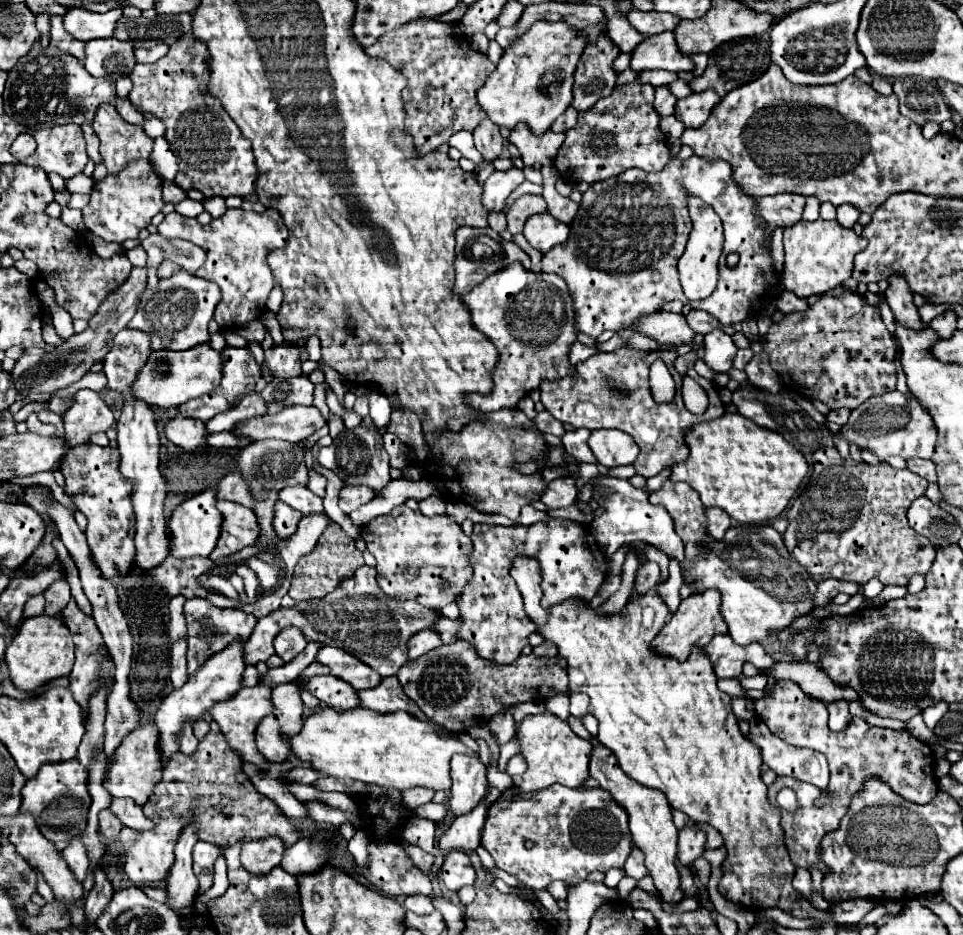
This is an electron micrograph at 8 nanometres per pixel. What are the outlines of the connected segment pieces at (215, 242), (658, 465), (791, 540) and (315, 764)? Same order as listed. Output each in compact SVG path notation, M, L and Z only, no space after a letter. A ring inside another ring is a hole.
M227 209L219 219L213 219L209 225L201 225L197 219L189 219L173 211L161 221L159 235L167 239L187 239L207 251L207 261L197 271L197 275L201 279L217 283L221 289L221 301L215 307L215 321L221 327L241 327L253 319L259 319L265 313L265 301L275 285L265 257L269 251L287 245L289 235L281 215L275 209L267 209L265 213Z
M621 347L613 353L595 353L587 361L577 363L575 377L563 377L559 381L543 381L541 403L561 423L569 423L573 427L585 427L591 431L611 427L611 429L629 433L641 449L641 453L633 465L641 477L649 479L649 477L657 475L661 469L671 467L689 457L685 433L687 433L687 429L691 429L691 425L709 421L709 419L717 419L725 413L723 403L719 401L717 389L711 387L713 383L709 379L699 377L693 369L689 369L687 375L691 379L695 379L709 395L709 409L703 415L693 415L687 411L687 407L683 405L683 399L681 399L681 391L679 391L679 381L683 383L683 377L673 369L675 357L677 357L675 353L637 351L633 347ZM655 359L665 359L665 363L671 369L671 375L677 383L675 399L665 405L657 405L653 401L651 389L649 389L649 367ZM619 389L625 389L625 393L621 393Z
M821 447L821 451L815 455L817 465L813 463L813 475L807 487L795 499L793 507L787 511L789 527L783 533L787 551L791 551L795 561L799 561L799 565L811 573L811 579L815 583L825 579L839 579L865 585L869 579L877 577L883 585L907 585L911 575L925 575L935 559L935 547L927 541L927 537L915 533L909 527L907 509L917 499L917 493L911 497L911 491L915 491L919 485L919 493L925 493L929 485L927 479L911 473L909 469L893 469L885 461L879 465L869 465L861 459L849 457L845 467L845 459L835 447Z
M325 707L303 721L301 733L291 737L291 749L323 777L351 777L367 785L397 791L413 787L449 791L451 757L455 753L475 753L453 737L453 733L449 737L441 737L443 731L445 729L441 725L423 721L407 711L383 715L363 707L351 711Z

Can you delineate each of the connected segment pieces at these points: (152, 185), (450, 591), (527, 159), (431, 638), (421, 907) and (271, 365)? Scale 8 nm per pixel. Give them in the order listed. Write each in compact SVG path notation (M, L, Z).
M147 159L127 163L127 169L119 171L117 175L107 175L101 181L95 181L91 191L91 201L83 209L85 227L99 235L103 241L123 243L125 239L137 239L139 231L145 229L151 219L163 209L161 199L161 179L153 171L153 165Z
M399 505L389 515L375 517L361 527L361 537L367 543L367 551L377 559L377 583L391 599L411 599L439 611L447 603L459 601L461 589L471 579L471 539L449 515L425 517L421 511Z
M517 125L515 129L511 129L509 137L509 141L519 149L525 165L553 163L563 139L565 133L553 133L553 131L543 133L543 137L535 137L535 133L527 129L527 125Z
M421 629L421 631L415 633L415 637L411 637L411 641L407 643L409 661L417 661L419 657L423 657L425 653L429 653L431 649L437 649L439 645L443 645L443 641L439 639L439 635L437 635L433 629Z
M411 895L411 897L405 897L405 909L417 913L417 915L427 915L433 911L433 903L431 903L431 897L423 897L423 895Z
M291 343L273 345L271 349L265 349L265 363L263 369L267 369L273 379L287 379L301 375L301 361L299 361L299 349L291 349Z

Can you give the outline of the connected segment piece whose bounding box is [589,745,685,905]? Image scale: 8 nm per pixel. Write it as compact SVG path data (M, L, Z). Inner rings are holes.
M597 745L593 749L591 761L589 761L589 771L591 771L591 777L599 781L599 787L609 791L611 797L627 811L633 845L645 853L645 867L649 871L649 875L653 877L653 883L655 883L659 895L663 897L663 901L671 903L671 905L683 901L685 893L681 889L679 871L675 865L675 861L677 861L677 827L673 825L671 807L667 803L667 797L663 797L663 793L657 789L639 785L637 781L631 781L619 769L615 755L603 745Z

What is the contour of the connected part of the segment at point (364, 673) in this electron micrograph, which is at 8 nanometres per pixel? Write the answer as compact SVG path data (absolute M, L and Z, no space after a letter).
M323 647L317 655L317 661L327 665L335 677L351 683L355 689L371 689L381 681L379 673L339 647Z

